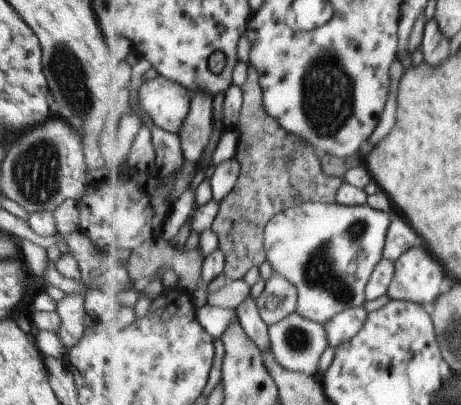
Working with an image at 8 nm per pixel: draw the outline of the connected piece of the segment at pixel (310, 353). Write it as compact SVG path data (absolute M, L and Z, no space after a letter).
M296 311L282 321L270 326L270 339L271 350L276 357L276 361L278 361L278 365L282 365L288 371L320 377L318 361L320 361L320 357L322 357L326 348L330 347L328 331L322 323L306 319Z

